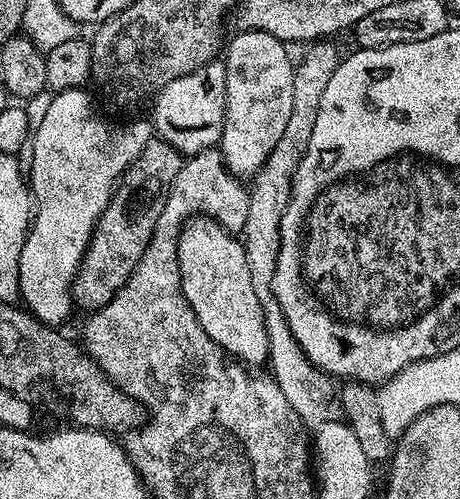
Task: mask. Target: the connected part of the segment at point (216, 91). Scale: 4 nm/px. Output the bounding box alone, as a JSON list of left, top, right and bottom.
[153,61,227,157]

